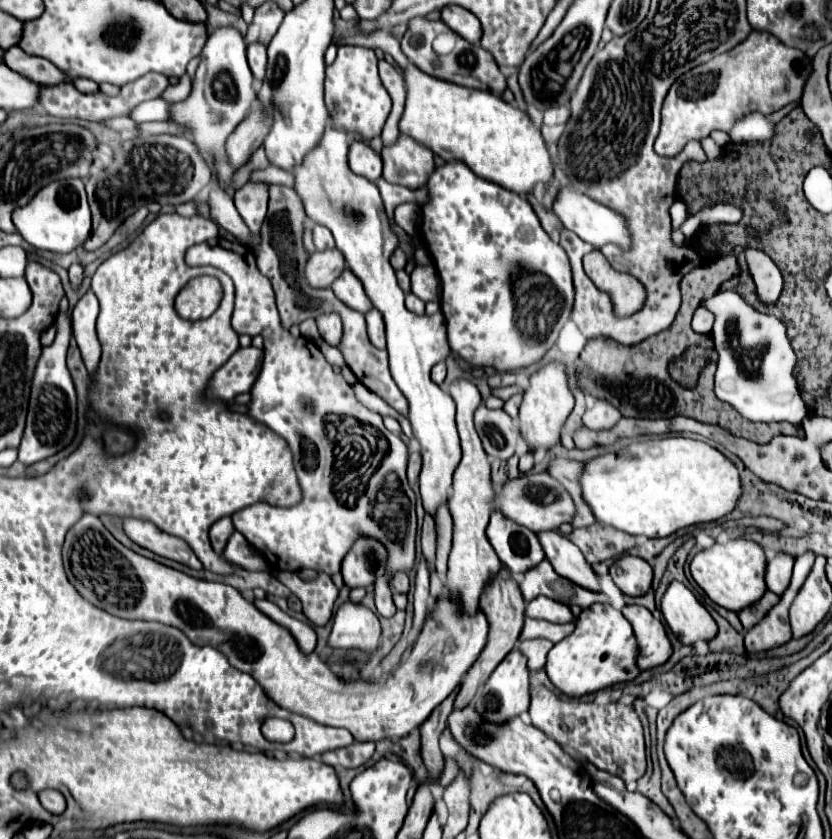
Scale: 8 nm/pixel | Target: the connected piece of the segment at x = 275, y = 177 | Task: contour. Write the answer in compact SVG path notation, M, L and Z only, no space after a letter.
M269 166L265 170L257 170L253 172L251 180L255 182L269 182L269 184L281 184L281 186L293 186L293 174L283 170L283 168L277 168L277 166Z

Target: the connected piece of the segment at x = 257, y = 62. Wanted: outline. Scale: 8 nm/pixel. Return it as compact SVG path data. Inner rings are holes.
M253 42L247 46L247 60L249 60L249 68L255 76L257 82L261 82L265 78L265 68L267 68L267 54L265 54L265 46L259 42Z

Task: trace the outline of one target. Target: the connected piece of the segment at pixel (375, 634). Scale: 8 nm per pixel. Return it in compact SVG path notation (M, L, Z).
M345 602L339 606L333 622L329 644L333 648L359 648L361 652L375 652L379 648L381 626L377 616L363 604Z

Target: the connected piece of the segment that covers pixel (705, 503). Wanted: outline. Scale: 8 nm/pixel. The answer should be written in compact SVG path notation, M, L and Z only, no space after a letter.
M669 436L635 442L623 454L605 454L585 464L583 496L599 522L633 536L665 538L681 528L731 514L743 494L737 466L707 442Z

